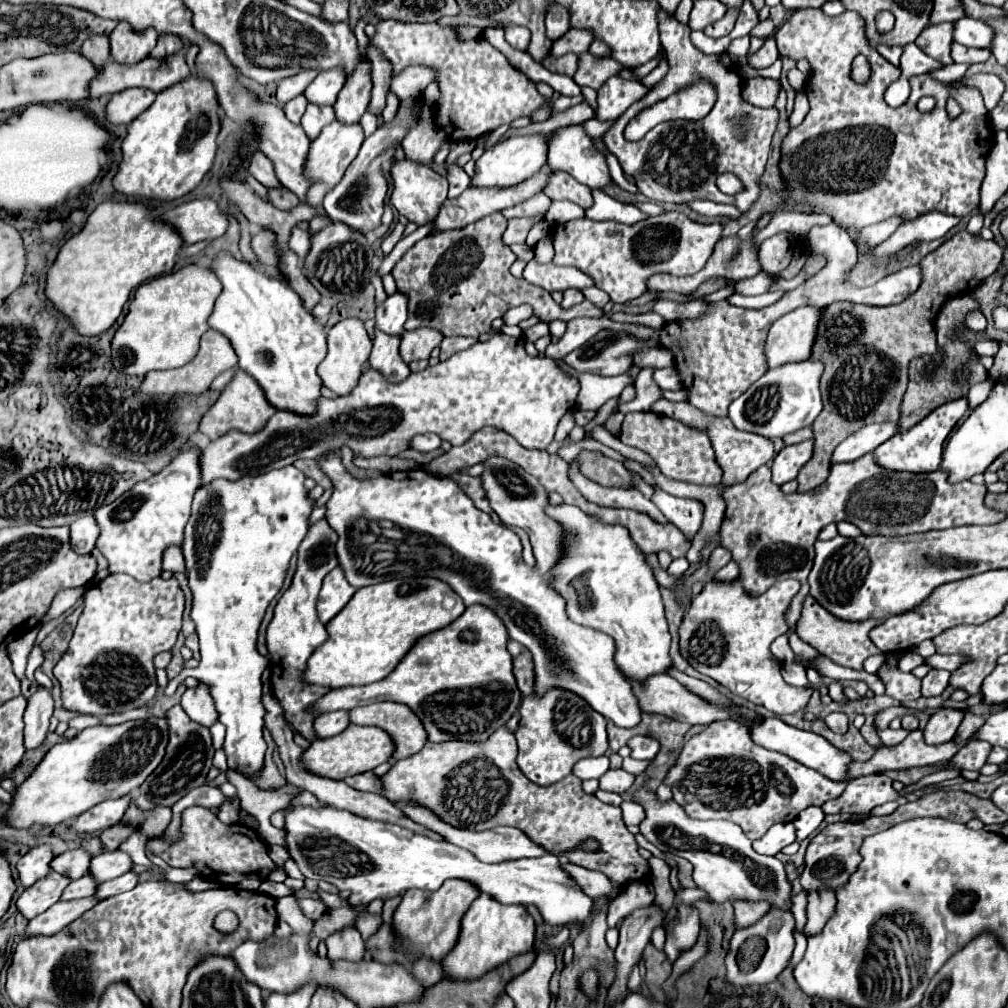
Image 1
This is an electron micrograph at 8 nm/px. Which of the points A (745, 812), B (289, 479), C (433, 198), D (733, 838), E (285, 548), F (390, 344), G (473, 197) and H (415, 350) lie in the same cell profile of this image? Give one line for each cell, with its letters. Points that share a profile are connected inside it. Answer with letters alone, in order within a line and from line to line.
A
B E
C
D
F
G
H

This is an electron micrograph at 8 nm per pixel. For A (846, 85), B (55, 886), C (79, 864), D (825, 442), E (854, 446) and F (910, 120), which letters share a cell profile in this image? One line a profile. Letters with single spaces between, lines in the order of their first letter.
A F
B
C
D
E

